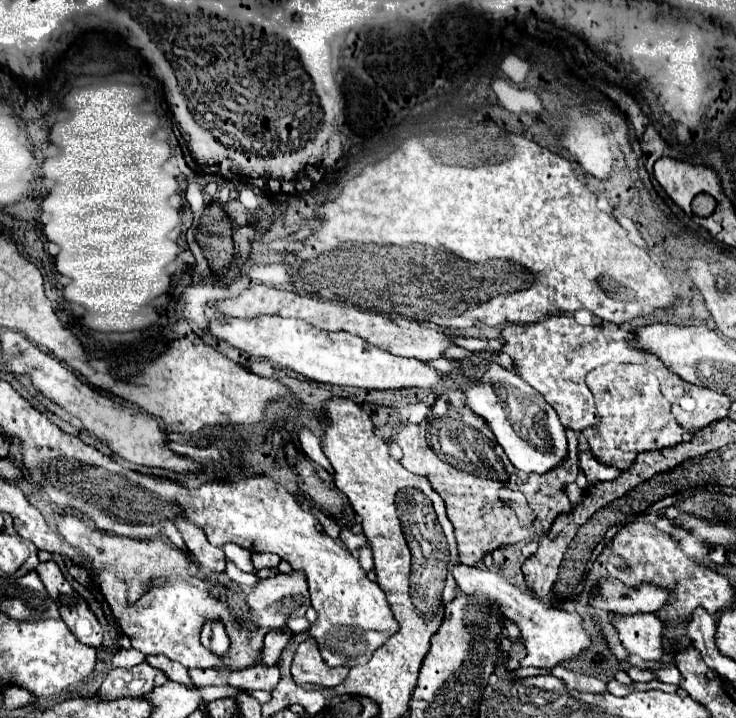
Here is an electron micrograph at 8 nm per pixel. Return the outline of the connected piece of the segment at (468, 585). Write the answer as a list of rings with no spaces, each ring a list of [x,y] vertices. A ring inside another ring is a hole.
[[[460,565],[454,569],[454,579],[458,581],[458,587],[462,591],[466,589],[468,595],[486,597],[488,605],[496,605],[504,617],[512,619],[520,627],[522,641],[528,649],[528,655],[522,659],[522,667],[534,665],[534,667],[552,669],[558,663],[576,659],[582,651],[586,651],[592,645],[592,639],[584,633],[582,617],[578,613],[566,613],[558,607],[550,607],[546,601],[538,601],[536,597],[518,591],[494,571],[480,571],[476,567]]]

